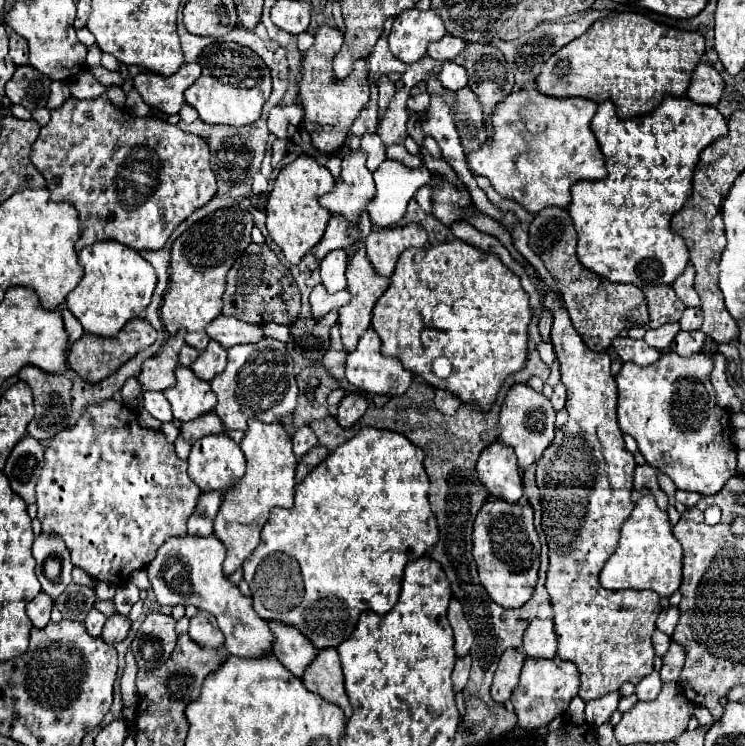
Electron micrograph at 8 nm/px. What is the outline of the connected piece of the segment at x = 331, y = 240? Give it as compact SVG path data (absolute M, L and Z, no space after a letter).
M332 216L328 220L328 226L326 226L326 232L324 232L322 240L318 242L318 246L314 250L314 256L320 262L328 252L338 250L342 246L352 246L358 238L360 238L360 228L354 230L346 222L342 222L340 216Z

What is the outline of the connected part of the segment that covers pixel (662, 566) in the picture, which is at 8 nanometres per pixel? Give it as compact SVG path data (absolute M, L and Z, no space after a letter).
M644 496L636 502L630 518L622 526L620 544L602 568L600 584L610 590L654 590L660 598L670 598L680 588L680 576L682 546L672 534L672 524L666 512L658 510L654 496Z

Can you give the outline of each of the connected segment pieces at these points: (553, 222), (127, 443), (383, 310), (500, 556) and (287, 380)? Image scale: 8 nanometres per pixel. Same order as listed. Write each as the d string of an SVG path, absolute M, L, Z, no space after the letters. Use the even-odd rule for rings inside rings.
M544 208L538 212L530 224L530 248L544 260L550 274L558 280L558 288L564 298L564 306L570 320L582 340L594 352L604 352L622 330L648 328L648 310L642 290L634 284L610 282L592 270L584 268L576 258L576 230L568 210L564 208Z
M106 400L102 404L88 404L82 418L78 420L78 424L70 430L60 432L46 448L46 456L44 456L46 464L42 470L42 476L38 480L36 486L36 504L38 504L38 518L42 522L42 532L46 534L58 534L62 536L62 540L66 542L70 554L72 554L72 564L86 570L96 582L108 582L114 586L124 586L130 580L130 574L134 570L142 570L150 564L150 560L154 560L156 550L162 546L162 542L166 542L172 536L186 536L186 520L192 514L196 500L198 500L198 486L194 484L194 480L188 476L188 462L180 460L174 452L174 444L170 444L166 440L166 436L162 434L162 430L150 430L150 428L142 428L138 424L136 414L126 408L124 404L116 402L116 400Z
M454 238L452 242L442 242L442 244L436 244L436 246L424 246L424 248L408 248L406 252L402 252L402 256L398 258L398 264L396 264L396 270L390 278L390 286L388 290L378 298L376 306L374 306L374 312L372 312L372 328L376 330L376 334L380 336L382 340L382 354L384 356L396 356L402 360L404 368L410 370L414 376L420 376L424 378L428 384L432 384L434 388L444 388L448 392L452 392L454 396L458 396L462 402L476 402L482 410L490 410L492 402L496 400L496 394L504 382L504 378L512 372L518 372L524 362L526 362L526 356L528 356L528 324L530 324L530 318L532 318L532 310L530 310L530 304L528 304L528 294L524 292L524 288L520 286L520 278L502 264L500 256L492 250L480 250L464 240L458 240ZM438 356L446 356L450 362L452 362L452 374L442 380L438 378L434 372L432 372L432 362L438 358Z
M486 500L474 520L472 540L478 576L490 598L502 608L524 606L534 592L540 566L540 540L532 522L532 506Z
M264 336L260 342L230 348L226 368L216 374L210 384L218 396L214 412L220 416L226 430L248 430L250 418L274 424L296 412L298 384L294 376L294 360L288 346L276 338Z

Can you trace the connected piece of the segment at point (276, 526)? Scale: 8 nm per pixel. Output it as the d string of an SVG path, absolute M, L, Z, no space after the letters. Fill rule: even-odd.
M364 428L360 430L352 440L344 442L342 446L338 446L322 464L318 464L298 486L296 486L296 502L294 508L290 510L282 510L282 508L274 508L270 512L268 522L262 528L262 542L256 548L256 552L252 554L250 560L246 560L244 564L244 580L248 582L250 590L252 590L252 600L254 600L254 610L260 618L264 620L280 620L286 624L294 624L300 628L300 632L316 646L316 648L336 648L338 644L342 644L346 638L350 638L350 634L356 628L358 616L364 610L374 610L376 614L386 614L390 608L394 608L394 604L398 602L400 596L400 586L402 586L402 576L404 576L404 566L410 560L418 560L428 548L432 548L438 542L438 528L436 528L436 518L430 510L428 504L428 490L430 490L430 482L428 482L428 474L424 472L424 452L414 446L406 436L392 432L392 430L380 430L380 428ZM292 560L298 562L300 574L296 574L296 570L292 570Z

